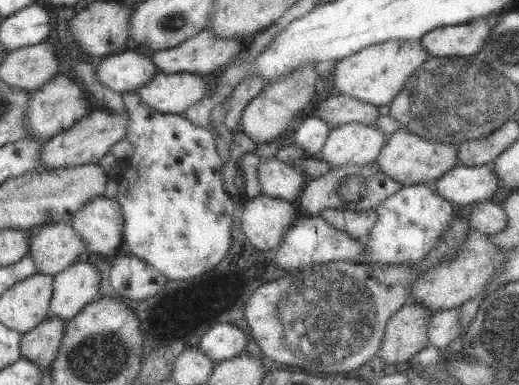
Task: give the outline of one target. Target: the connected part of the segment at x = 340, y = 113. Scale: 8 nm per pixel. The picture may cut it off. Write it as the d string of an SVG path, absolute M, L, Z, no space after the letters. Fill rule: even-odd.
M333 93L324 102L318 104L316 116L332 127L357 122L365 125L372 125L379 116L376 106L358 102L356 98Z

